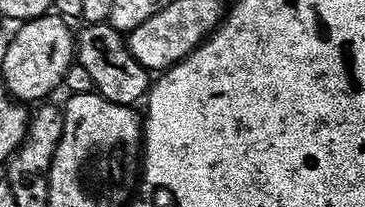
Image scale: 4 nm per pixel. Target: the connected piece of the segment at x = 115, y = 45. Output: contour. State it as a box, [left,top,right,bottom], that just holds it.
[76,22,152,106]

